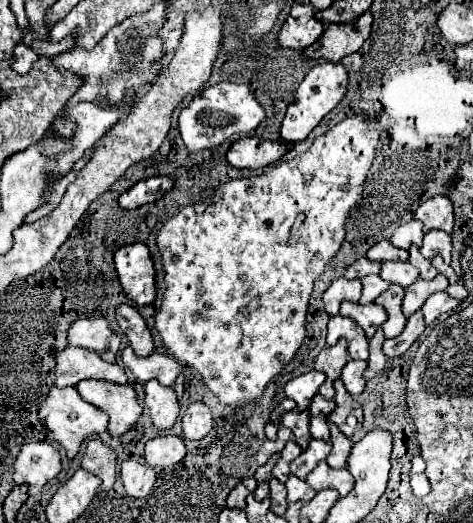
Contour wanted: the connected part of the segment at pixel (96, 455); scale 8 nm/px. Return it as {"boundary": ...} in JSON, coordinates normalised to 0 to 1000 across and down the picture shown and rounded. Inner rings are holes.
{"boundary":[[[195,839],[186,843],[182,866],[173,874],[173,897],[211,912],[216,916],[211,935],[224,939],[245,920],[245,866],[220,843]]]}

